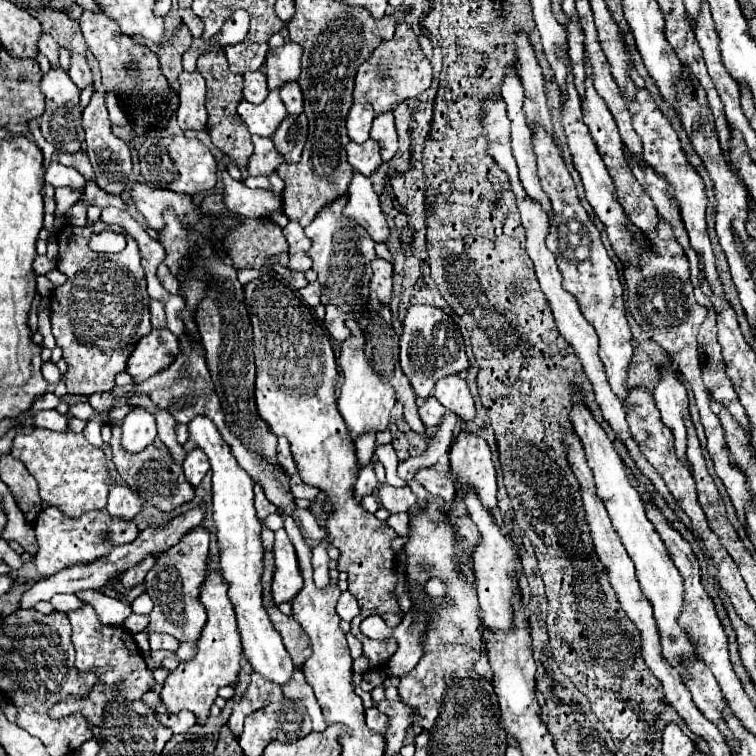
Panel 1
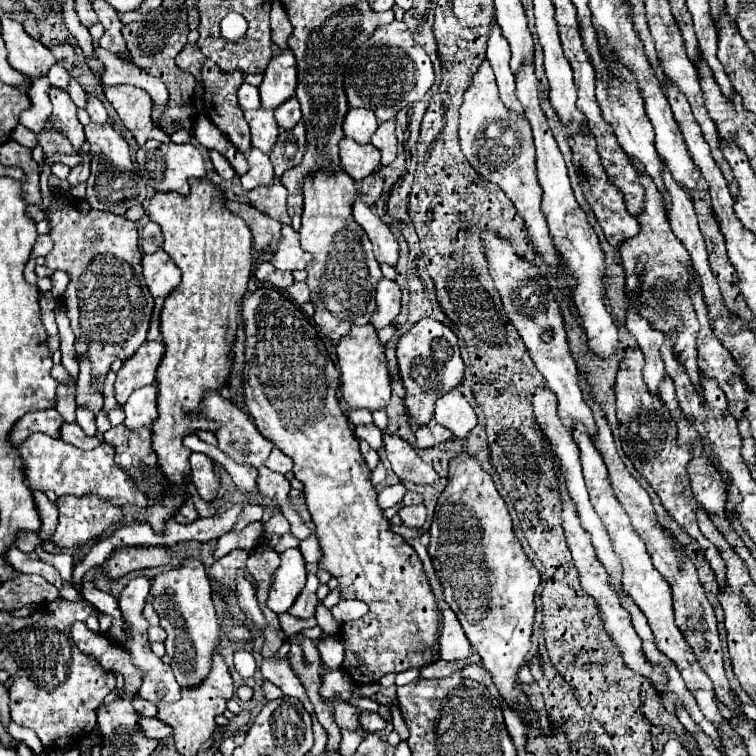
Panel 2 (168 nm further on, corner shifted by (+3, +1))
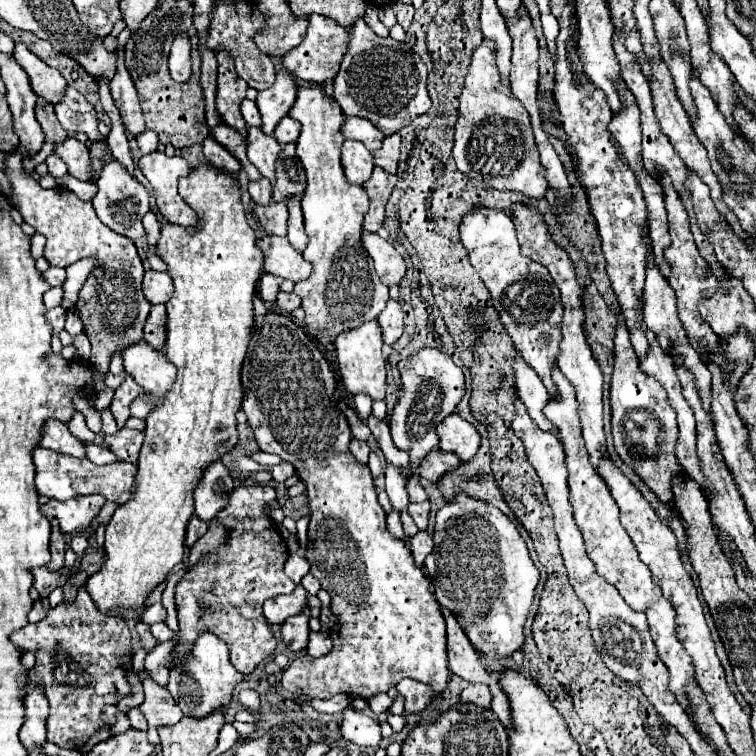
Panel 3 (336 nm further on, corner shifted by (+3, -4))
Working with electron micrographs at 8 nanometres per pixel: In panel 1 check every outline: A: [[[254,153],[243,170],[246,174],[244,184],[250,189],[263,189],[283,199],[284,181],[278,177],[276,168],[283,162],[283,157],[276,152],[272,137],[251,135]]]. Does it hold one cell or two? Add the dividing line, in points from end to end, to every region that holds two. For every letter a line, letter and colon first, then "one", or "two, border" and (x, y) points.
A: two, border (274, 172), (268, 175), (246, 175)

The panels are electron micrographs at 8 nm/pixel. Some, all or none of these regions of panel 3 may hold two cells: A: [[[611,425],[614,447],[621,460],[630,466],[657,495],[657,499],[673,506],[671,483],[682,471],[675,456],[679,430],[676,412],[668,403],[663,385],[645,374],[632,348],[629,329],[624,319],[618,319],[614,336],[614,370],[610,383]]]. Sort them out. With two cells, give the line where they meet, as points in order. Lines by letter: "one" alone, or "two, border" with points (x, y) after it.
A: one

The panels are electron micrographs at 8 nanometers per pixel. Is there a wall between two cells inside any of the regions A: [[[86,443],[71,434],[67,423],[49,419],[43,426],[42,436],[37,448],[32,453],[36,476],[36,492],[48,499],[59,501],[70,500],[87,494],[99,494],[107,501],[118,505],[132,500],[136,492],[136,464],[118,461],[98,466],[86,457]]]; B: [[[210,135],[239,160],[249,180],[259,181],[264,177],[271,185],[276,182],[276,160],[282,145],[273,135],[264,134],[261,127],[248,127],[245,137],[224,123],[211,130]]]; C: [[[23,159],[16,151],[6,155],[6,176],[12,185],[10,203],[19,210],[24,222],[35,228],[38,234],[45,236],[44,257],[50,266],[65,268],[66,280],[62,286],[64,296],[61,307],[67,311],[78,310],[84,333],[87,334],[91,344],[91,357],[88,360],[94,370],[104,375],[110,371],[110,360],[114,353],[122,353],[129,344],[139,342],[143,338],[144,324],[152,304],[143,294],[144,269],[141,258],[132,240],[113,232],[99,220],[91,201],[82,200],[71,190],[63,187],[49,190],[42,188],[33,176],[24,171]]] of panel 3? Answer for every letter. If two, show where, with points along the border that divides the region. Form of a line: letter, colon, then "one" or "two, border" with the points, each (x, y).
A: two, border (39, 445), (75, 457), (85, 457)
B: two, border (246, 137), (246, 158), (262, 176)
C: two, border (65, 268), (84, 256), (91, 256), (99, 262), (78, 291), (76, 308)

